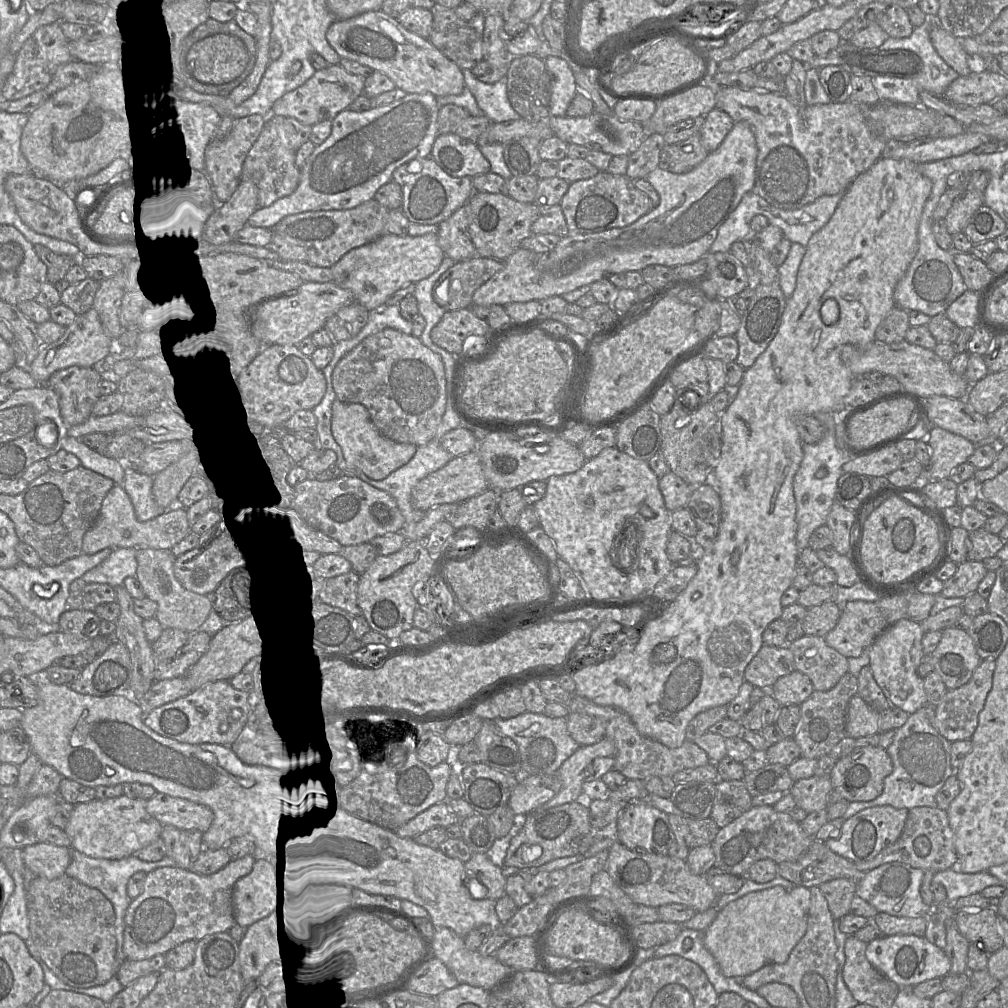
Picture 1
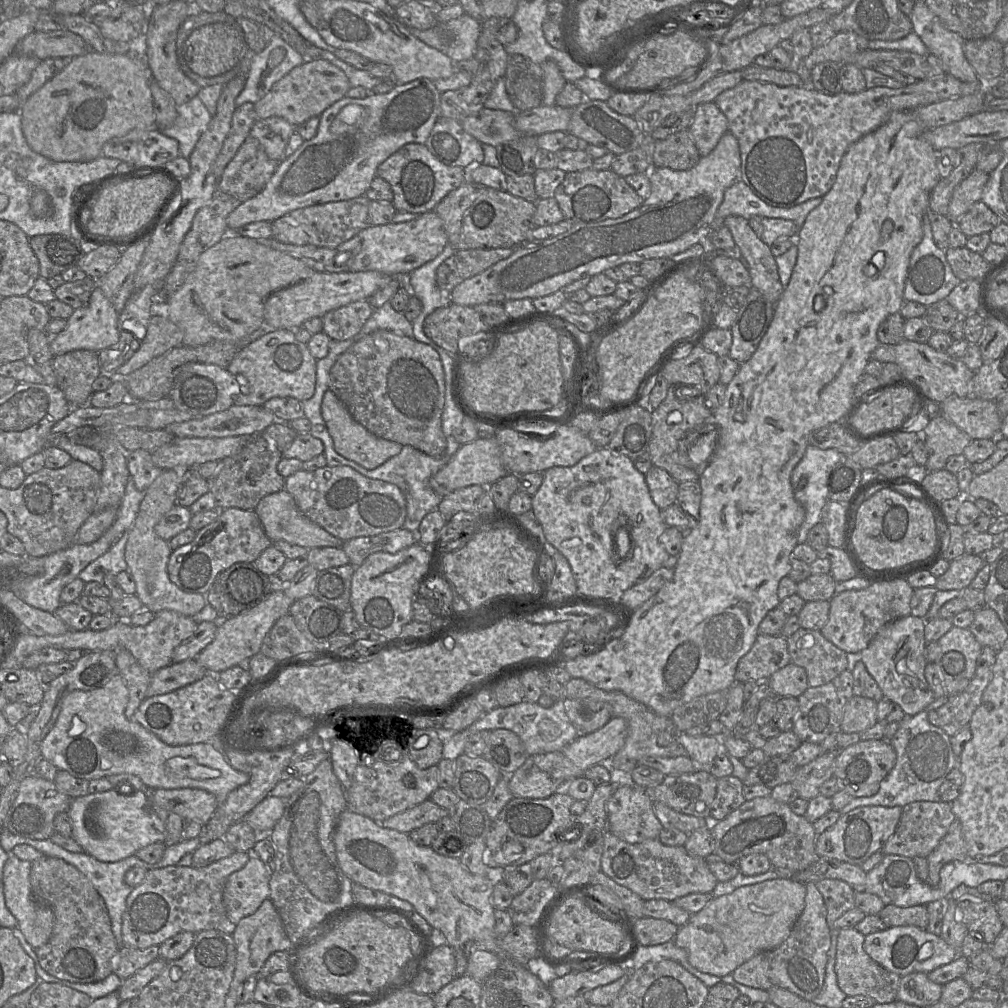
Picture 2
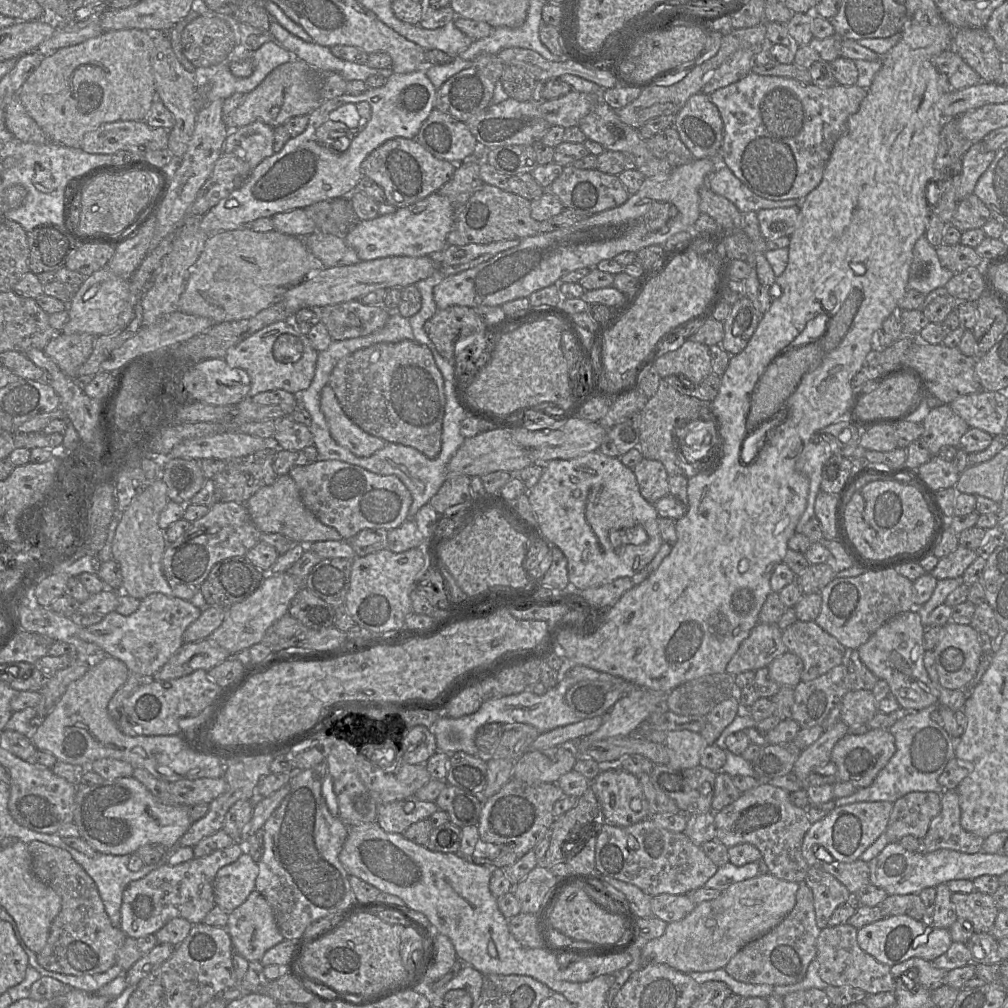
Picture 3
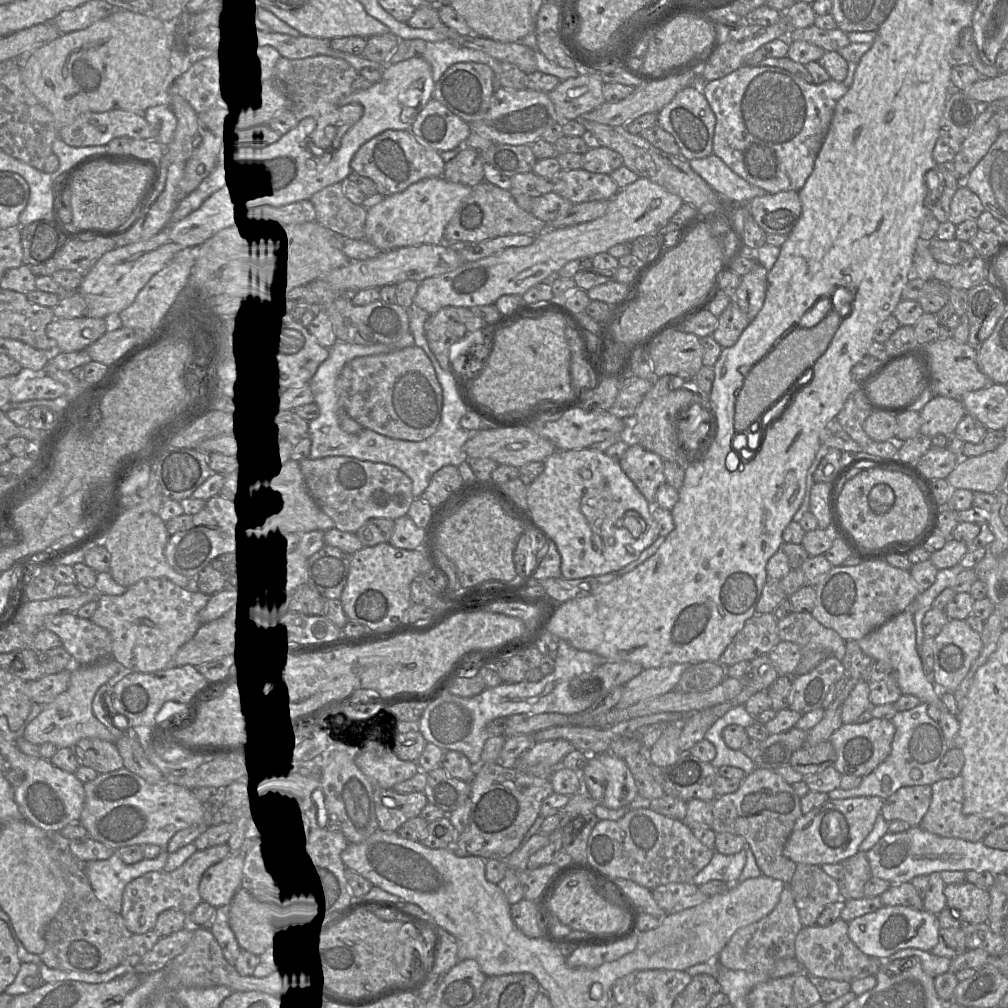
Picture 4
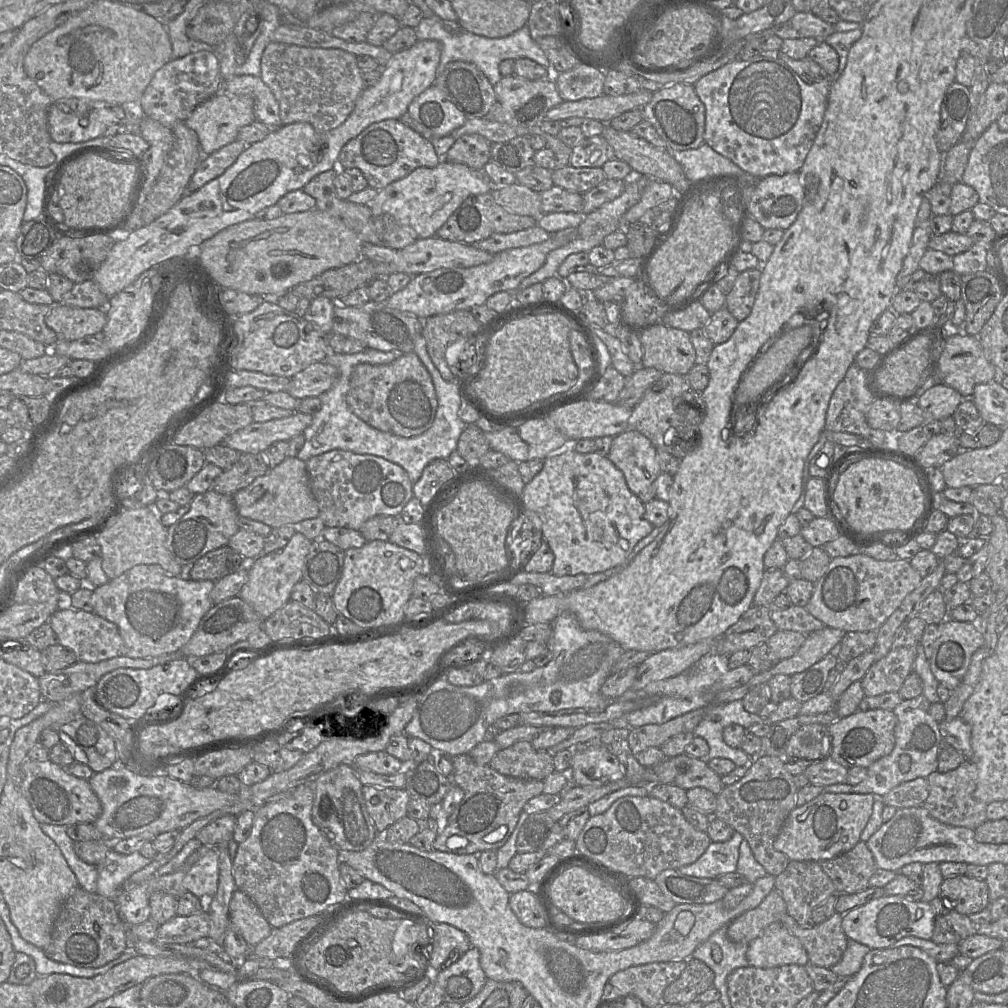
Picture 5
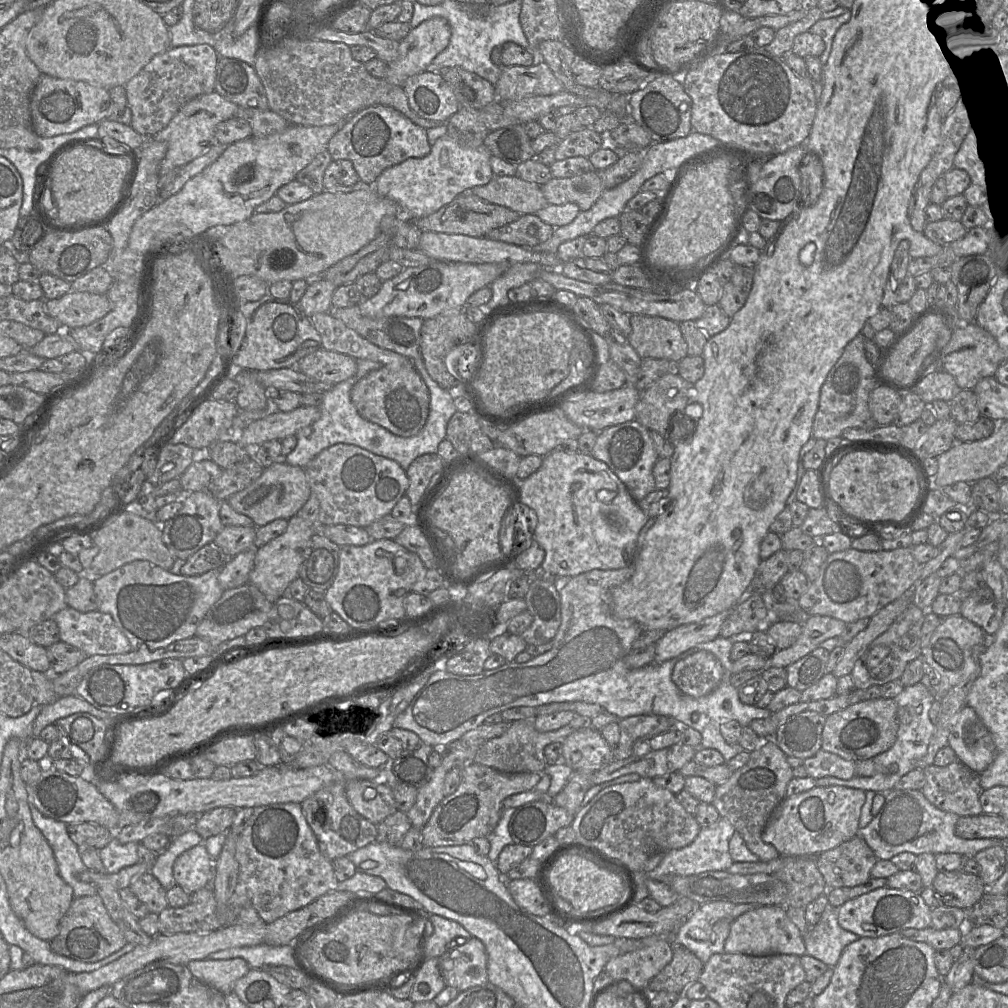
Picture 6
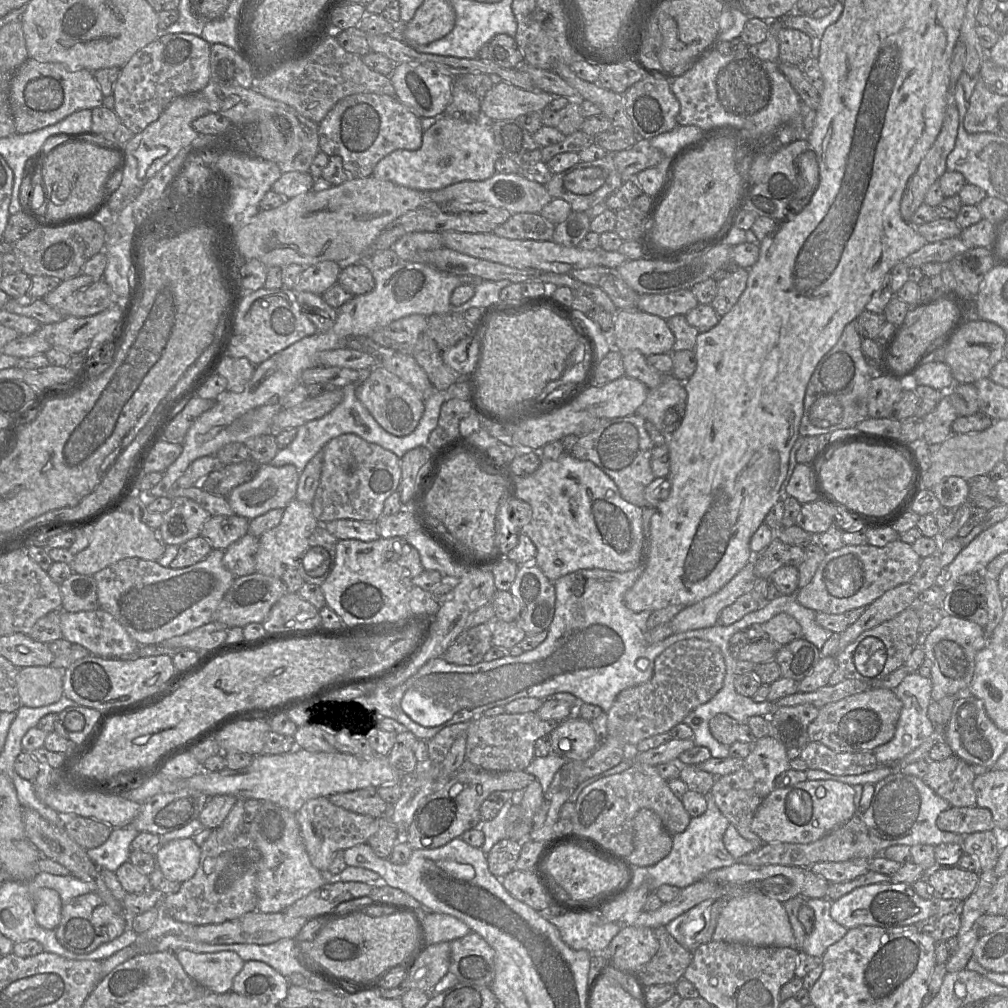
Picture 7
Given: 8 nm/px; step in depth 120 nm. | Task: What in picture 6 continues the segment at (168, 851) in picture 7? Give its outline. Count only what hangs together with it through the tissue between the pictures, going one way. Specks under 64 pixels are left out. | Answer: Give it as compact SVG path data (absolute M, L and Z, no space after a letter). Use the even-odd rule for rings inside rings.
M203 843L180 854L173 864L175 883L188 894L214 881L214 862Z

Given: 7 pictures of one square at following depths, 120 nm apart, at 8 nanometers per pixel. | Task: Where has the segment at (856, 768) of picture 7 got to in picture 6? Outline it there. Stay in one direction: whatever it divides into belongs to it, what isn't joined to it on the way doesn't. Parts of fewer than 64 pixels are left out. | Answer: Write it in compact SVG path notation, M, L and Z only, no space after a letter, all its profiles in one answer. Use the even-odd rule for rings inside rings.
M821 749L813 757L805 759L803 766L813 779L830 776L850 780L856 776L855 762Z

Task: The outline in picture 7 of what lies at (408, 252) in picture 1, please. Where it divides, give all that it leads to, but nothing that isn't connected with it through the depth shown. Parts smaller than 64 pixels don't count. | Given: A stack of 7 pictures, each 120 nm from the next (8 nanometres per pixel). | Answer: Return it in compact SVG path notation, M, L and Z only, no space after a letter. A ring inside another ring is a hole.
M442 115L434 124L423 131L422 145L418 150L395 150L380 160L373 170L372 176L390 181L394 184L419 191L434 191L463 181L483 181L492 177L495 162L500 157L495 144L491 122L483 119L469 122L460 118Z

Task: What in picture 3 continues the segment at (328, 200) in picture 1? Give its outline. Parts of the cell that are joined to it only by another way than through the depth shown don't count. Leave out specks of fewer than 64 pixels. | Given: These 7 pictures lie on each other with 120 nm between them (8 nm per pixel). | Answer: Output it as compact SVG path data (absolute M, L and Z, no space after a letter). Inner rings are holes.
M425 70L399 74L393 73L384 86L368 88L359 95L343 94L331 100L323 101L309 115L306 129L299 135L290 138L283 148L273 155L263 159L254 167L248 179L227 197L221 199L214 207L206 212L200 219L201 229L208 235L219 232L236 230L240 225L252 222L262 217L272 217L277 213L286 212L296 208L306 208L317 202L340 197L349 197L355 190L358 182L363 178L361 163L377 147L387 140L402 137L416 139L422 123L435 108L436 88L427 77ZM367 102L371 107L371 117L367 124L350 138L349 147L345 151L335 152L332 147L318 142L315 132L324 122L328 121L329 114L351 103Z

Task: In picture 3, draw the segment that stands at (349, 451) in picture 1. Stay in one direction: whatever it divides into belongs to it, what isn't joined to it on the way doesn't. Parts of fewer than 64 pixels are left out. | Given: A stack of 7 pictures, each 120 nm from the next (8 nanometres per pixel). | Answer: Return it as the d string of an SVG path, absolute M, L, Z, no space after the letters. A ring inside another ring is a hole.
M327 384L320 395L320 408L337 444L359 457L370 457L384 448L387 441L370 435L356 425L343 411L333 389Z

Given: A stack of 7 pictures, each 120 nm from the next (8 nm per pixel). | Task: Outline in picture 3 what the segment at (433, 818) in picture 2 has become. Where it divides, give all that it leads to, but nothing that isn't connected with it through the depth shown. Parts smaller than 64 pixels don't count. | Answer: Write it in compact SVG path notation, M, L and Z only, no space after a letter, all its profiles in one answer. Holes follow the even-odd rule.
M411 796L404 801L377 805L376 822L387 833L402 834L412 824L428 819L438 809L435 802Z

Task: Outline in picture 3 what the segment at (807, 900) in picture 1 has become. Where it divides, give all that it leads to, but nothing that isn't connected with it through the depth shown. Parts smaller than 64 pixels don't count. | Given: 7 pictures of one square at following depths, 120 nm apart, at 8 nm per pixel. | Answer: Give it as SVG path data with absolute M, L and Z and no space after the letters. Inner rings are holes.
M772 874L734 883L717 898L696 905L683 919L668 923L659 938L641 942L642 963L664 964L685 974L725 968L745 945L768 933L792 911L798 888L799 883Z

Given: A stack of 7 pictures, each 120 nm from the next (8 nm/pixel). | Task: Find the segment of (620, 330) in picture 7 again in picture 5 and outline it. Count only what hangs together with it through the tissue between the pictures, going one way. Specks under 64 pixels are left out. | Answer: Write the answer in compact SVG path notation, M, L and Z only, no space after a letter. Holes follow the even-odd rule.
M656 322L639 332L639 337L643 347L642 366L687 376L696 364L690 332Z

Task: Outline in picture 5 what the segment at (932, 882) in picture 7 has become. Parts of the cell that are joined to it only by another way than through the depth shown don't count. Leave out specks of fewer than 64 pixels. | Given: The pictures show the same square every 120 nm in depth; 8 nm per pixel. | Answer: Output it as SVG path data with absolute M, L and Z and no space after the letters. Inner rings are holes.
M966 874L944 878L939 896L946 900L951 910L967 916L986 909L990 903L985 880Z

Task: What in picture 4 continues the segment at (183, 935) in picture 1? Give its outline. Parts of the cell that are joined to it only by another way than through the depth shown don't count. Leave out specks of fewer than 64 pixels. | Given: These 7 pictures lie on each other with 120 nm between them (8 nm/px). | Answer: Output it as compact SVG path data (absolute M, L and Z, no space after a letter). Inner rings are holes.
M227 844L197 850L179 868L166 872L152 871L132 880L126 885L122 896L121 916L132 934L144 934L152 930L158 916L167 909L176 909L189 915L201 903L199 883L204 872L230 854Z

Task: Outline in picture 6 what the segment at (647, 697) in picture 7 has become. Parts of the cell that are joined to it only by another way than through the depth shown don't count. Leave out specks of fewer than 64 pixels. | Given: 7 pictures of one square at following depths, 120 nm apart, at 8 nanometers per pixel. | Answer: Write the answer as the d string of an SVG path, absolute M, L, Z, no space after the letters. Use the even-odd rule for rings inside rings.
M693 648L677 658L671 677L683 694L700 698L717 688L723 668L712 653Z

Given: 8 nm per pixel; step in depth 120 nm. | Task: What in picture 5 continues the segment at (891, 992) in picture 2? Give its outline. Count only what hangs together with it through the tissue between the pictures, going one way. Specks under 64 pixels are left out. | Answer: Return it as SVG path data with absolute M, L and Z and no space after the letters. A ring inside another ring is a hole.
M835 911L820 924L801 926L786 914L780 922L801 941L809 962L830 969L841 960L847 947L848 938L842 929L842 918L843 914Z

